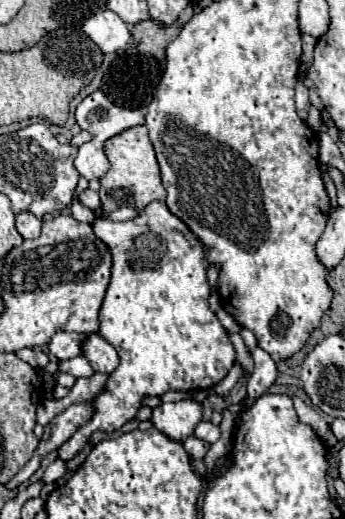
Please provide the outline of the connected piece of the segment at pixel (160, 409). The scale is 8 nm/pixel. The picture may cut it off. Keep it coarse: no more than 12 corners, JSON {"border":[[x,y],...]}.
{"border":[[198,400],[154,408],[152,424],[184,442],[202,420]]}

